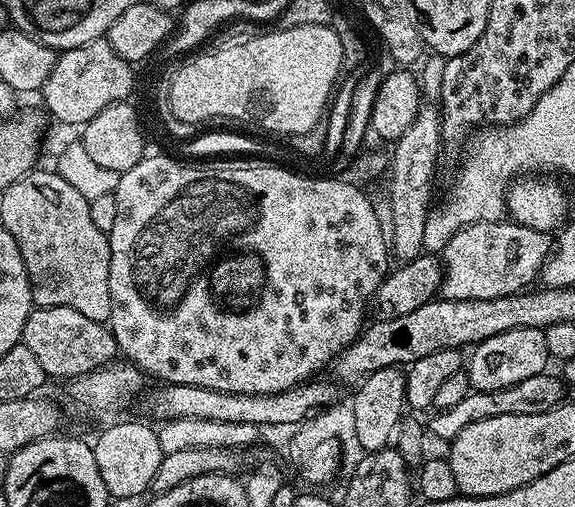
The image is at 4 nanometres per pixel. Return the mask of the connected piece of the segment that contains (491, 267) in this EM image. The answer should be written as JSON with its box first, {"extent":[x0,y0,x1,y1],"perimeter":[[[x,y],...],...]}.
{"extent":[441,223,553,301],"perimeter":[[[471,223],[449,237],[441,252],[443,286],[441,295],[453,301],[489,301],[518,295],[528,290],[543,270],[543,262],[553,250],[553,239],[546,231],[529,229],[520,223]]]}

